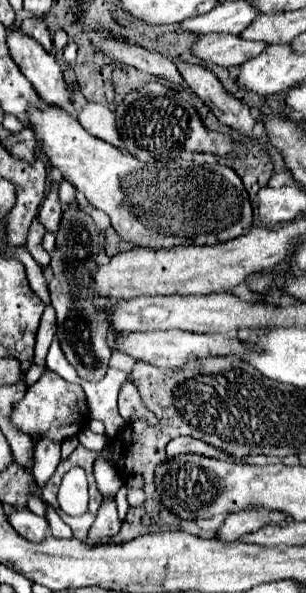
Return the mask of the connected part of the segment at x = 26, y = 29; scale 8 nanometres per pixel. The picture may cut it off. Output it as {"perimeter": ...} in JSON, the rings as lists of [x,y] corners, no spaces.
{"perimeter":[[[27,18],[27,20],[23,20],[21,30],[23,30],[23,34],[35,38],[47,52],[53,50],[51,34],[49,34],[49,30],[47,30],[47,26],[45,26],[45,22],[41,18]]]}

